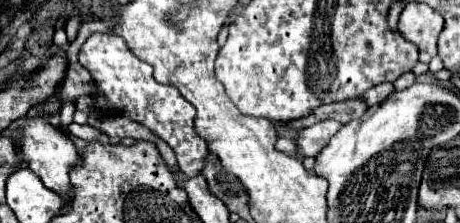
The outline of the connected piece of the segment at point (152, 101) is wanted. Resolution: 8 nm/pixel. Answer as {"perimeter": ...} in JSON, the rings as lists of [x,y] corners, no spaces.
{"perimeter":[[[111,33],[89,35],[89,39],[83,43],[79,51],[79,63],[93,75],[93,79],[109,99],[113,115],[125,115],[149,127],[175,151],[179,169],[185,175],[189,177],[199,175],[203,167],[203,157],[207,155],[207,145],[195,133],[193,105],[187,99],[183,99],[183,95],[175,87],[157,83],[153,79],[153,67],[141,61],[139,57],[135,57],[135,53],[127,47],[123,38]]]}

